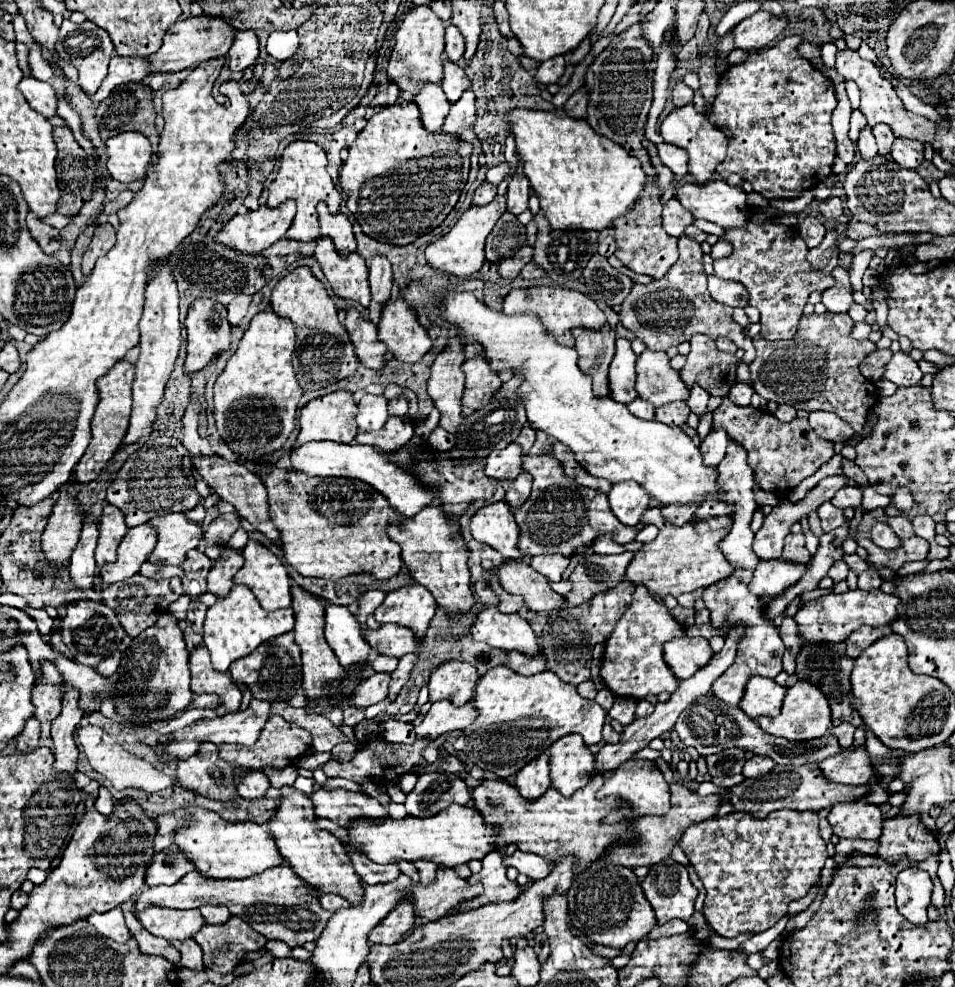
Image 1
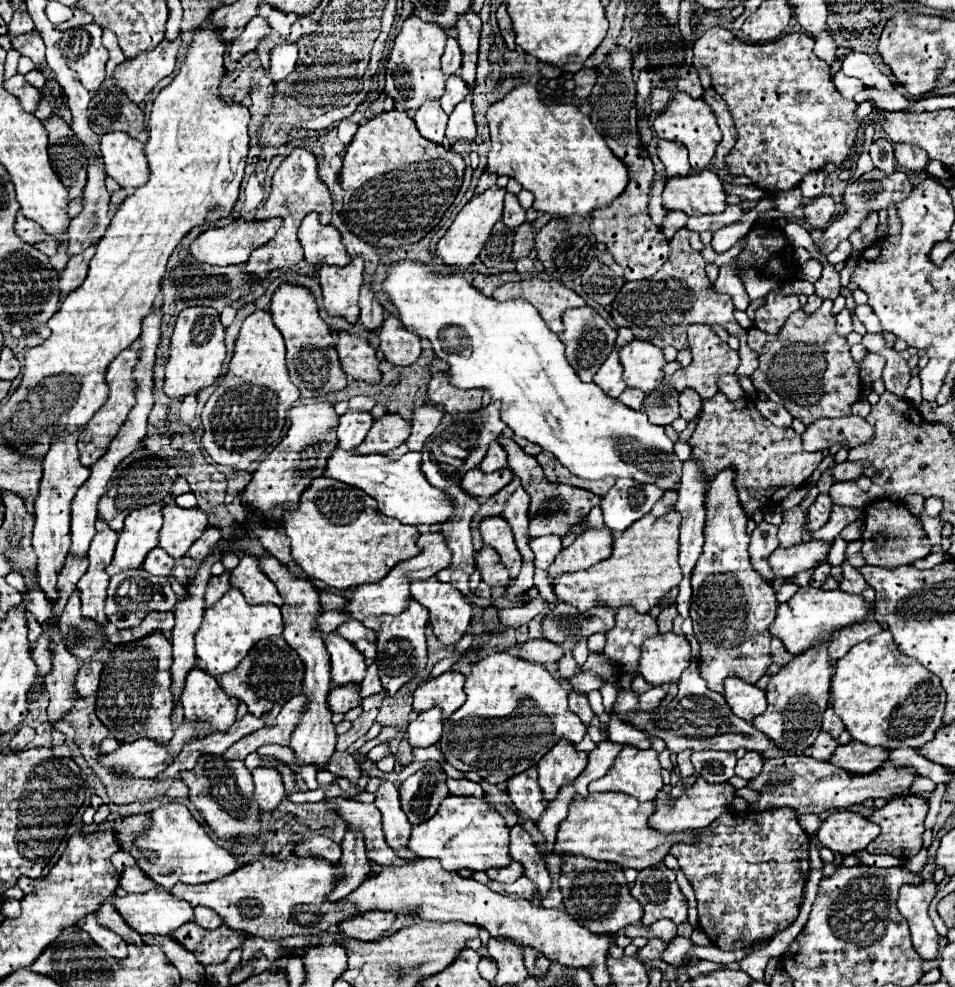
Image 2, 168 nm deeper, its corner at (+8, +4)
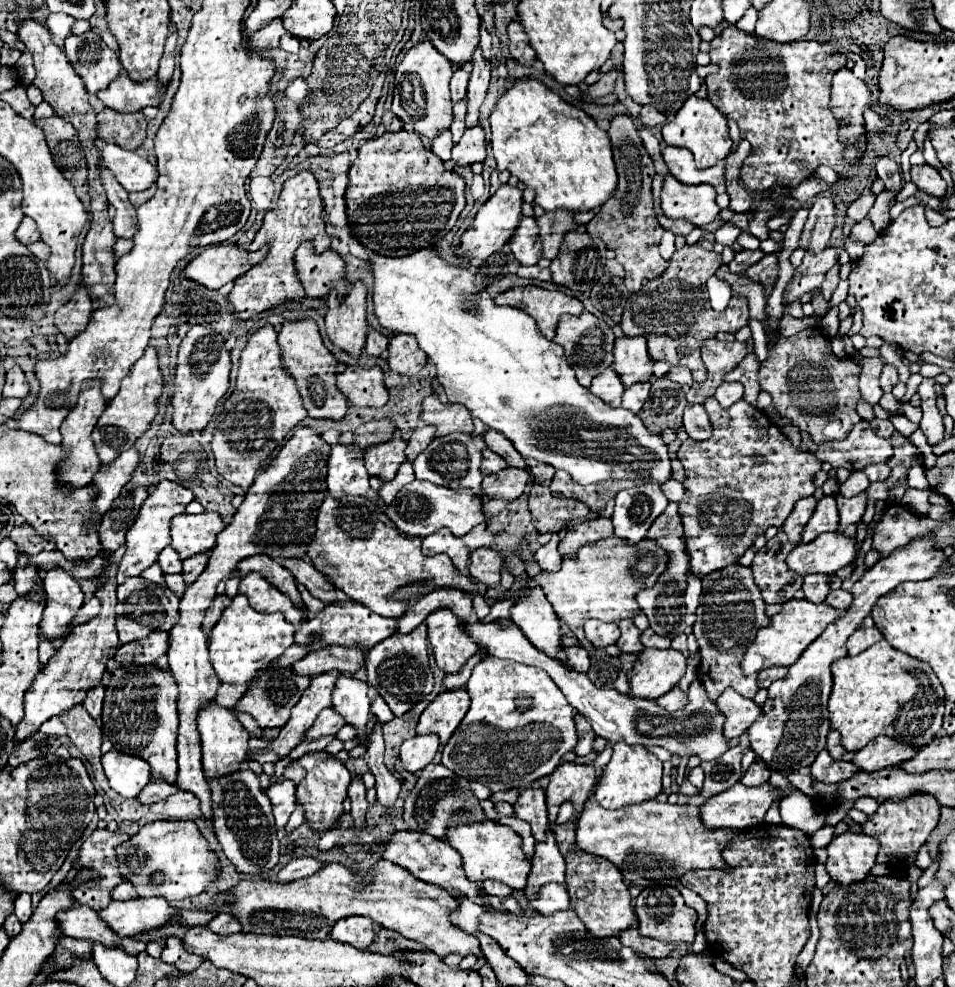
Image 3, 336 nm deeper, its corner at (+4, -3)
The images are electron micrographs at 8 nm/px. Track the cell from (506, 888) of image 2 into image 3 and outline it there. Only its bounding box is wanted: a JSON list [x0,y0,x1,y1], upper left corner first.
[520,883,570,915]

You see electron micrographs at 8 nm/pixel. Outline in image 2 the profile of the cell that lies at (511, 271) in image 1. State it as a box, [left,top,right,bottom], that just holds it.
[512,222,536,260]

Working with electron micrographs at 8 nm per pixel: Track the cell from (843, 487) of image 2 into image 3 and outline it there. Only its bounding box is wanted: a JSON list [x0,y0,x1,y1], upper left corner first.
[840,471,870,497]

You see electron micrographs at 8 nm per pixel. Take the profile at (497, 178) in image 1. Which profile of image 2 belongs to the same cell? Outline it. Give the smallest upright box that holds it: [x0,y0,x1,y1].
[488,84,628,216]

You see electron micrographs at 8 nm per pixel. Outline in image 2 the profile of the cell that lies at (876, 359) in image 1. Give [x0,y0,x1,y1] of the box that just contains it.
[860,354,886,384]

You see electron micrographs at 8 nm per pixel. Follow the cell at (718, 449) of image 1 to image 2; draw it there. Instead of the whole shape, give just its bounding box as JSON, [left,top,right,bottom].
[676,458,706,618]

